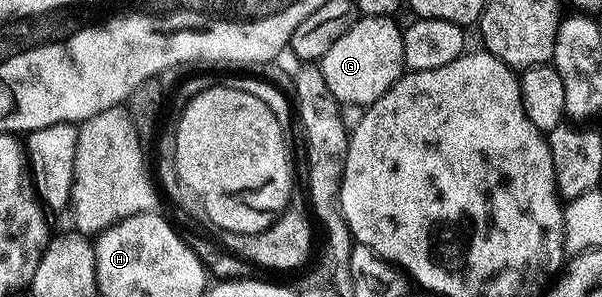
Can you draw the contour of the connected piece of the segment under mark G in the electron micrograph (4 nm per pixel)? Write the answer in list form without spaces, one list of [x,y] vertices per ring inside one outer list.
[[[359,17],[328,48],[328,52],[320,60],[323,78],[327,82],[330,94],[338,103],[356,104],[363,107],[370,106],[377,98],[384,96],[388,88],[404,73],[406,61],[404,60],[404,44],[402,43],[401,25],[394,23],[393,17],[368,18]]]

